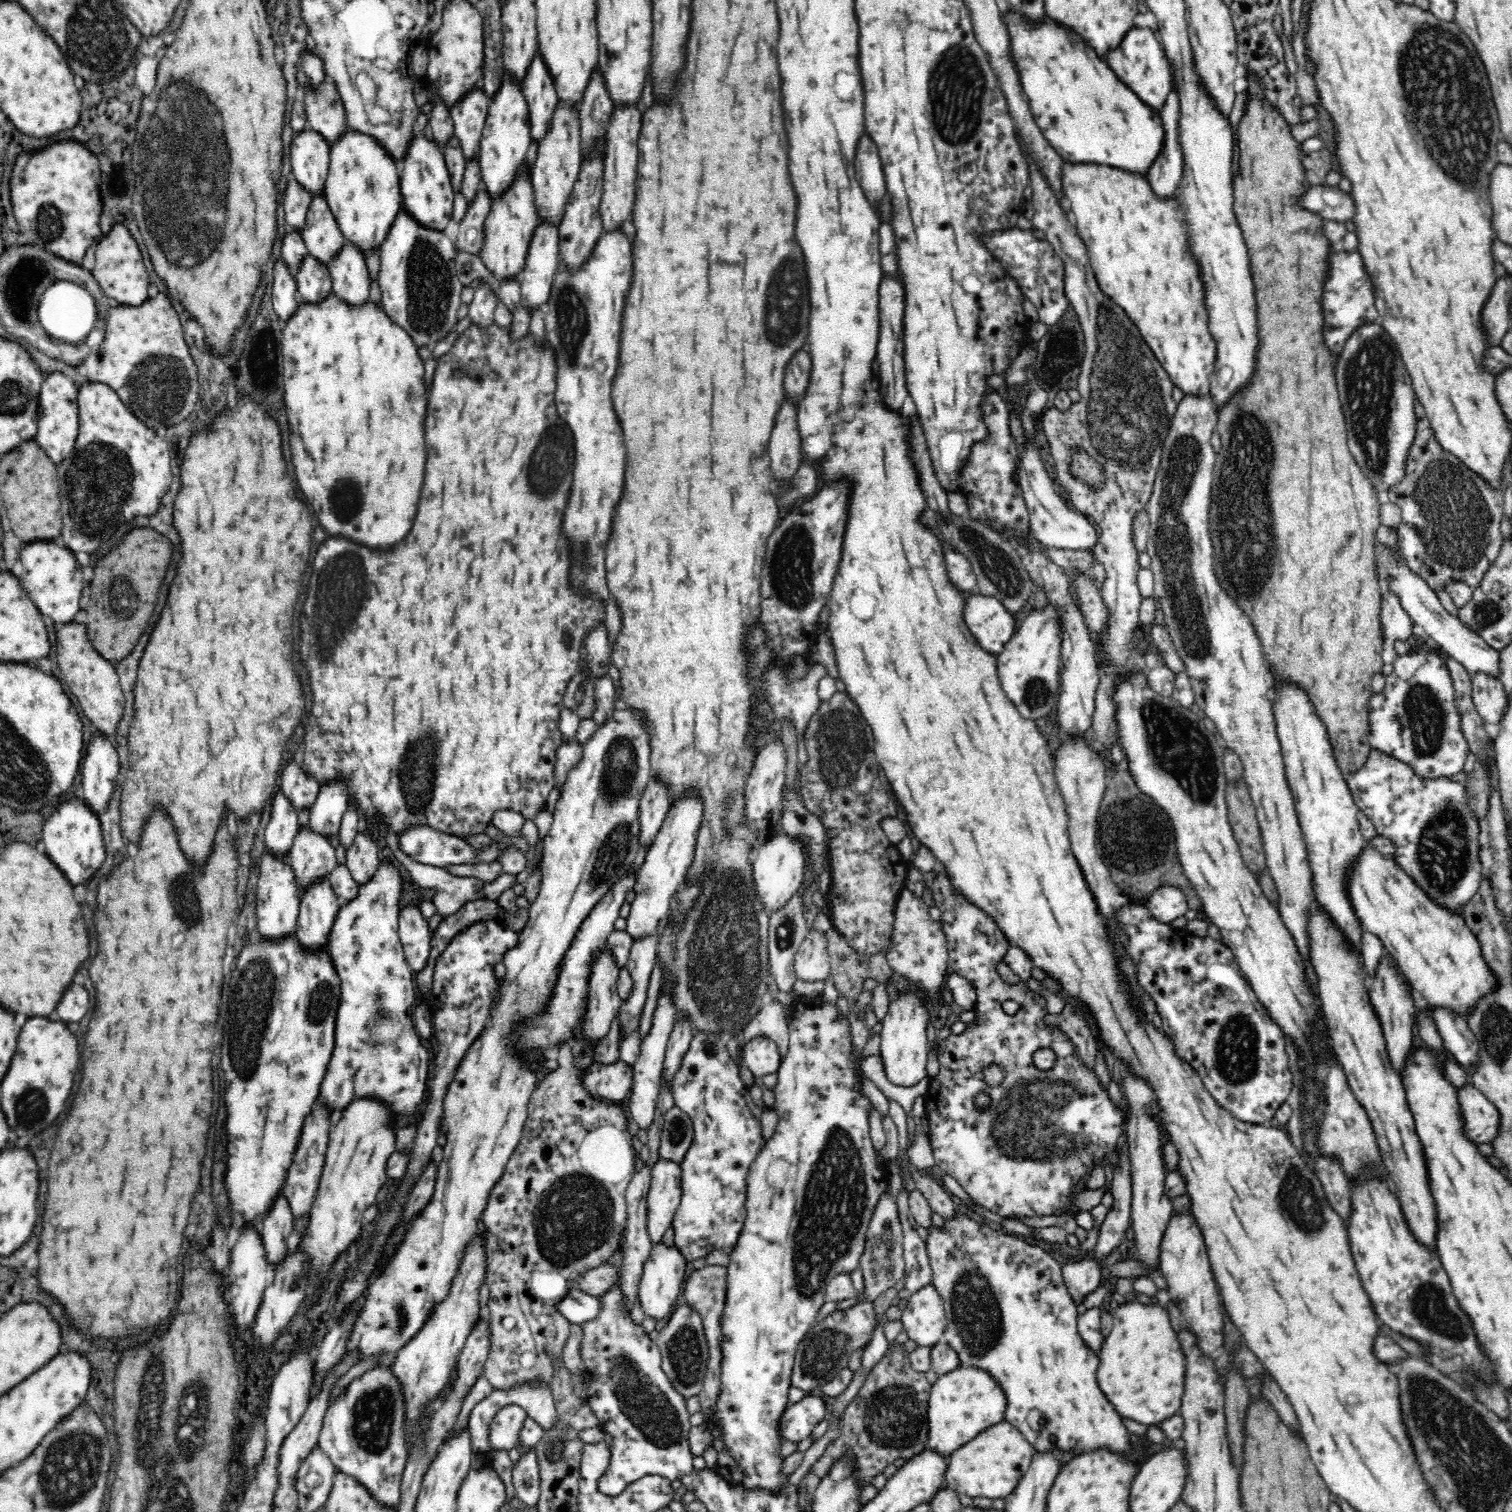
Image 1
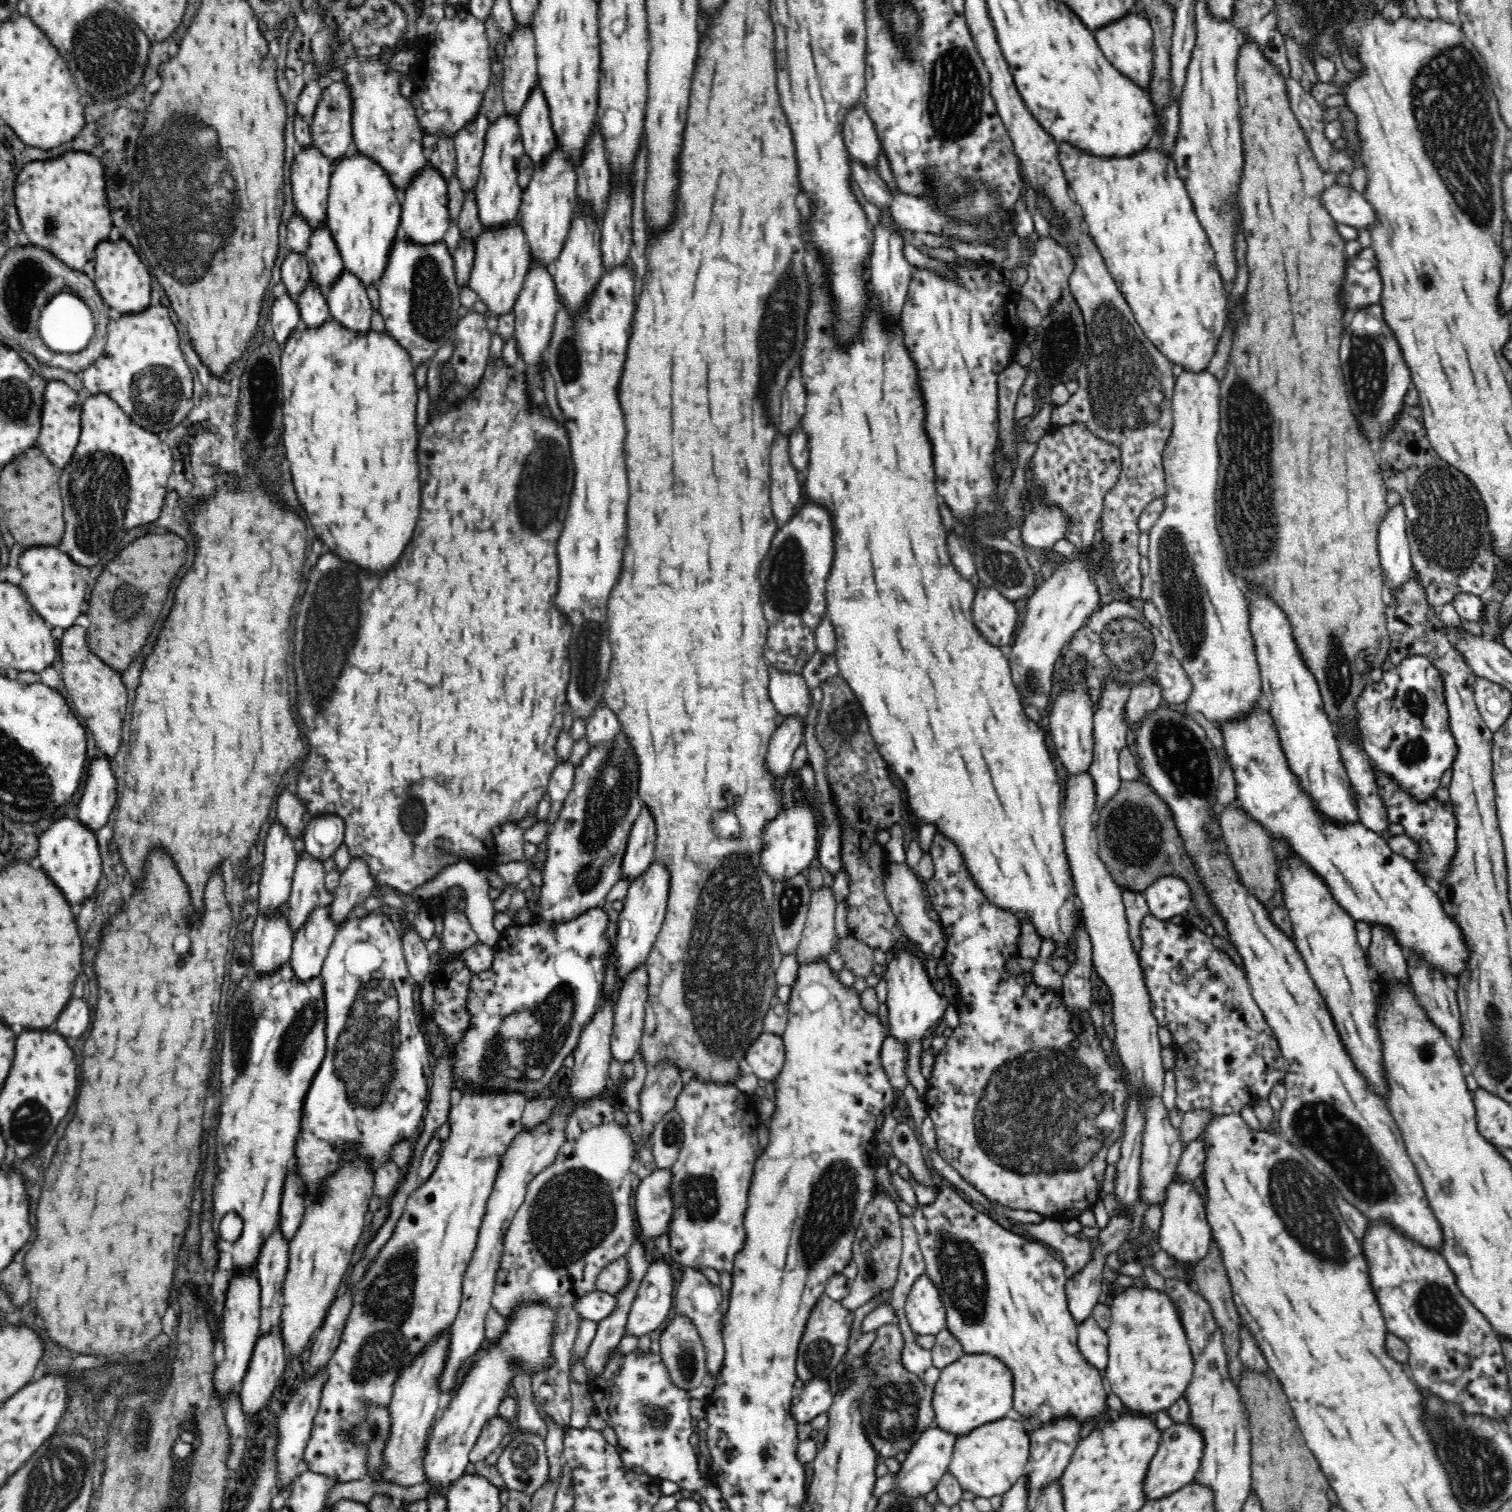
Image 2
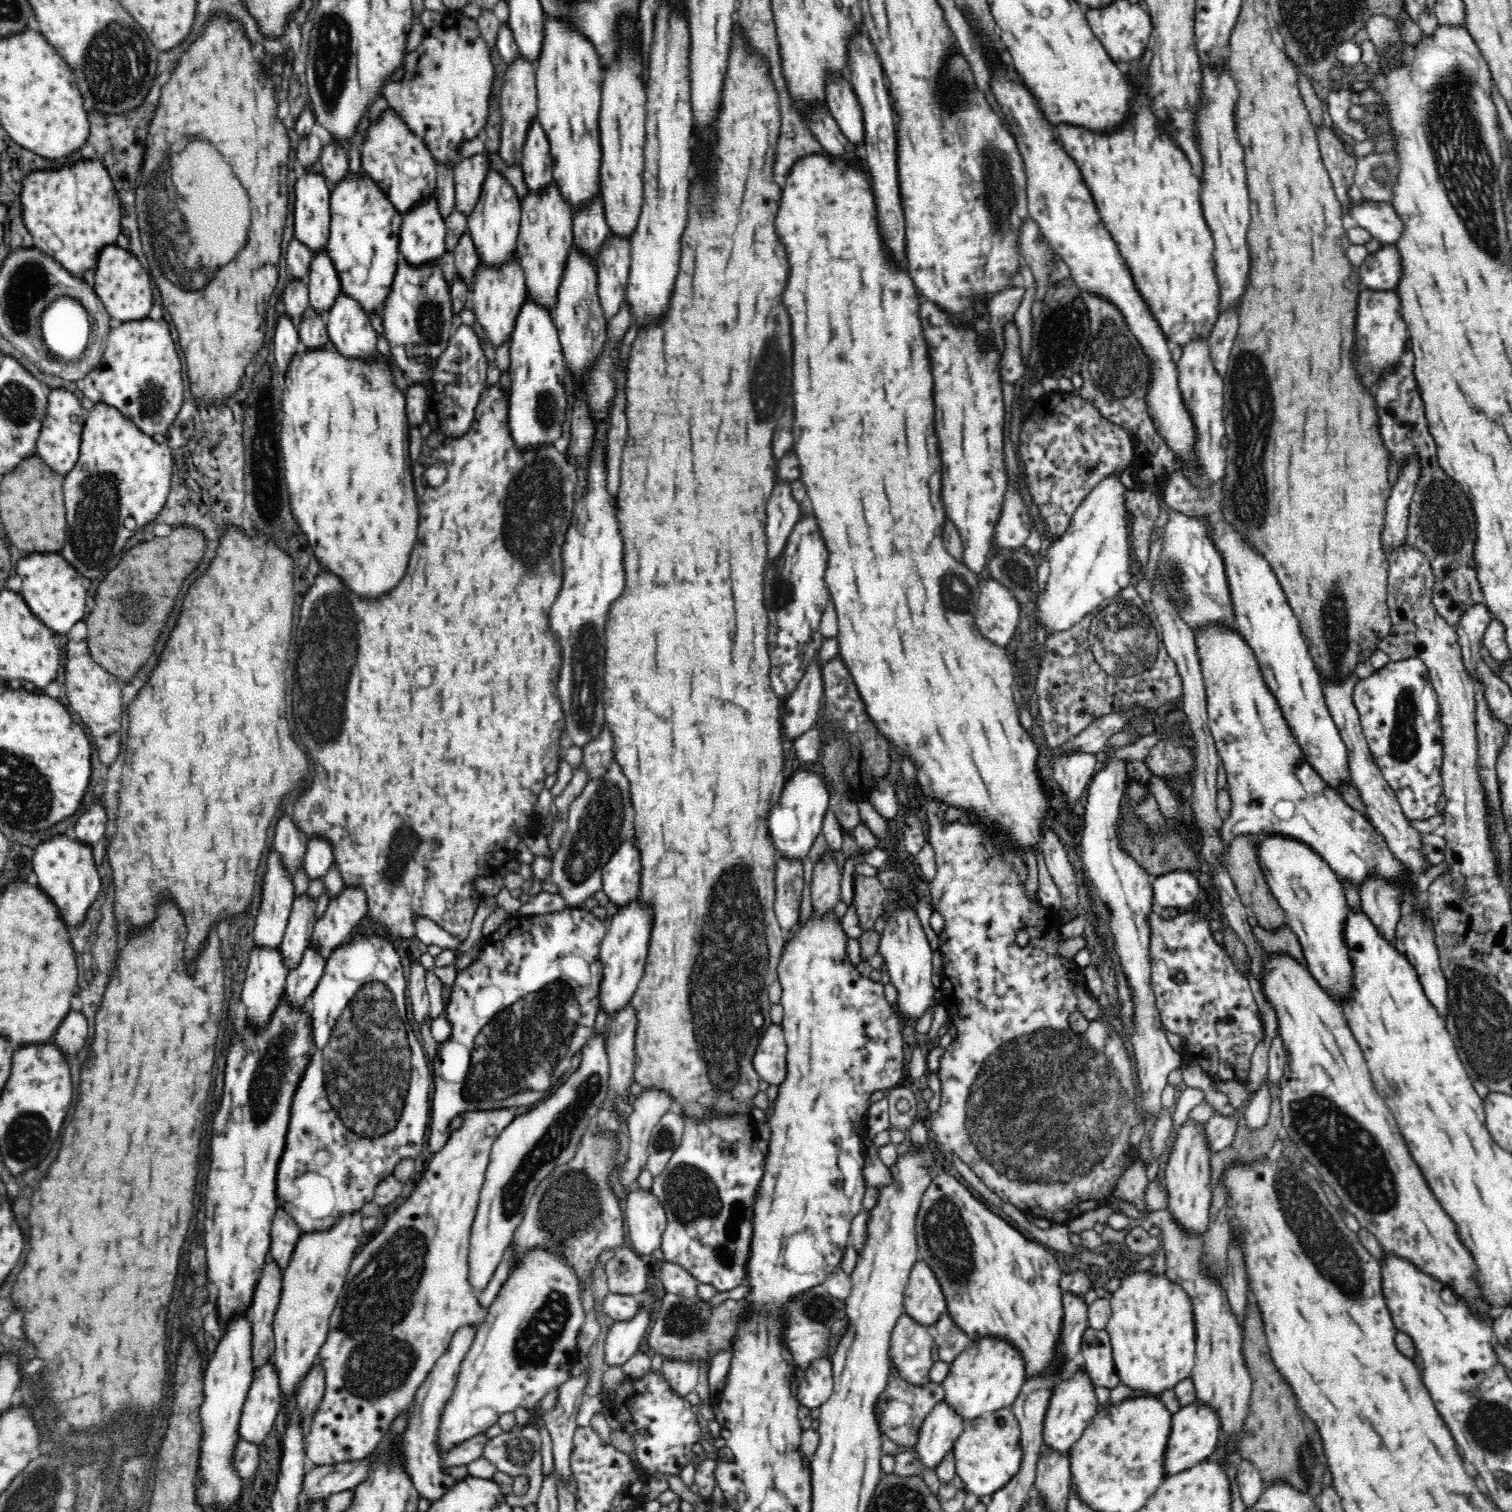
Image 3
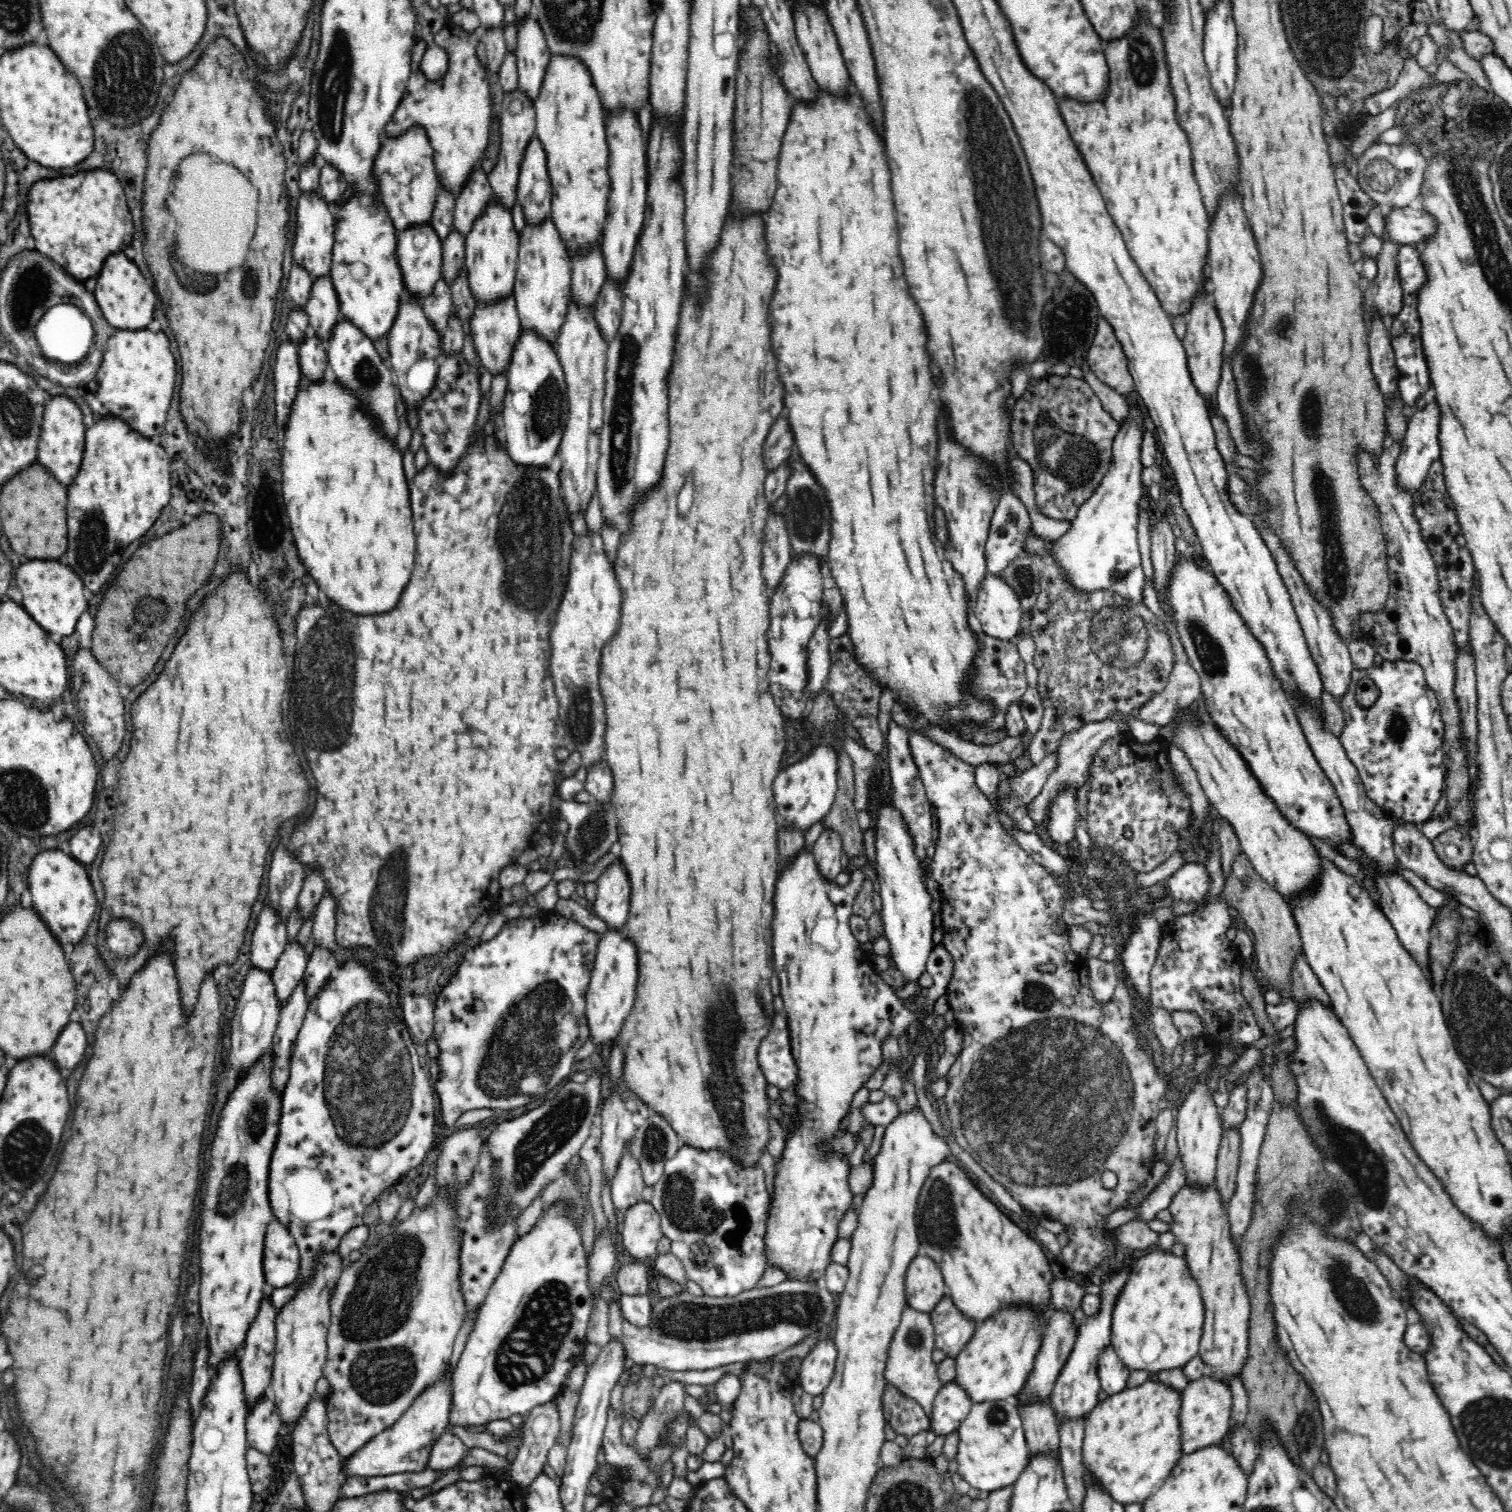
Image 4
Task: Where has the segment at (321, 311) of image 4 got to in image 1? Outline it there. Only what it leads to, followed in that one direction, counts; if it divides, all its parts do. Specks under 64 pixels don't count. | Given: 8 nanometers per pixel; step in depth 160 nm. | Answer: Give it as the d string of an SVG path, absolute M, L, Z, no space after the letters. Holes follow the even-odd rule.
M323 192L312 195L306 222L300 233L308 253L324 264L328 264L334 254L345 246L344 233L340 230Z

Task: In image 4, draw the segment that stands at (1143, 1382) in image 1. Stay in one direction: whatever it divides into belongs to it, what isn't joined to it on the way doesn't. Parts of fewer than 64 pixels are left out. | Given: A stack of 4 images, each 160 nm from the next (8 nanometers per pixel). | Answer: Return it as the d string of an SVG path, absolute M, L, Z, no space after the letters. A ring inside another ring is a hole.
M1157 1251L1146 1254L1135 1261L1128 1278L1112 1310L1110 1342L1122 1364L1131 1371L1146 1370L1156 1379L1160 1372L1183 1368L1198 1355L1200 1338L1204 1324L1204 1305L1196 1281L1190 1275L1190 1269L1184 1257L1178 1257L1169 1251Z

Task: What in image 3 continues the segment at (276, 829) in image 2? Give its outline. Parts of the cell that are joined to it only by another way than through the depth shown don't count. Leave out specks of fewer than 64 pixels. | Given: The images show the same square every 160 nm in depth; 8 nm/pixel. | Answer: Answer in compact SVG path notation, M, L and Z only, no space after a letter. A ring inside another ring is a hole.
M272 850L268 854L266 866L268 866L268 870L263 878L261 903L255 917L253 935L255 946L278 947L282 943L289 914L295 900L294 885L292 883L292 874L283 865L281 854L277 850L276 852Z

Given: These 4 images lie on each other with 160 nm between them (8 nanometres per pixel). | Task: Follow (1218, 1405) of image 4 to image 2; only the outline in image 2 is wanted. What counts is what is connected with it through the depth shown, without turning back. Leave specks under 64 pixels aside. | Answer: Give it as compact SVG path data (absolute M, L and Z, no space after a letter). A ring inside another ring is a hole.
M1190 1423L1173 1424L1168 1430L1164 1430L1161 1434L1158 1451L1154 1454L1152 1461L1148 1465L1149 1470L1144 1480L1144 1502L1170 1497L1172 1494L1176 1494L1178 1490L1182 1490L1190 1485L1199 1470L1203 1451L1204 1442L1202 1436Z

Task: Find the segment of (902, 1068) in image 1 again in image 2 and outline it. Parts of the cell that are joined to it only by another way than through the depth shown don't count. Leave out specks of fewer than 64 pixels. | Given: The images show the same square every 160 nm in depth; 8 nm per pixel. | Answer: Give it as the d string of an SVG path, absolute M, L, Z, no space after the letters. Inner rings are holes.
M902 948L900 952L893 951L888 962L884 974L881 976L886 980L888 990L885 1003L888 1008L888 1030L890 1031L888 1036L906 1047L908 1084L912 1084L918 1090L918 1096L922 1096L928 1089L927 1080L921 1073L921 1056L924 1052L922 1040L934 1032L934 1026L937 1023L943 1022L943 1015L950 1003L944 995L940 996L938 992L935 992L934 982L928 977L919 955L916 956L916 954L912 954L911 950Z

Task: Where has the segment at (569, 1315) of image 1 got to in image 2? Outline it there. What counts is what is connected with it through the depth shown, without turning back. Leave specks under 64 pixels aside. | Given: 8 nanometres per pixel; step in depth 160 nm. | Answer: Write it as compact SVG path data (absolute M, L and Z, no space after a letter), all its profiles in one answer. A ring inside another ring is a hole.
M592 1291L574 1302L574 1311L580 1320L599 1323L616 1310L616 1297L604 1291Z

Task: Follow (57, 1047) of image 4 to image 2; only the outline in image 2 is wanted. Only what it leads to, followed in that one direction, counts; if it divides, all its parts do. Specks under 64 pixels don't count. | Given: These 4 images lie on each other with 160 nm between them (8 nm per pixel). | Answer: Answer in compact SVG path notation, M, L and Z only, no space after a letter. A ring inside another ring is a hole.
M72 998L58 1016L56 1028L66 1038L78 1038L90 1026L90 1022L86 1022L86 1018L90 1018L88 1004L82 998Z

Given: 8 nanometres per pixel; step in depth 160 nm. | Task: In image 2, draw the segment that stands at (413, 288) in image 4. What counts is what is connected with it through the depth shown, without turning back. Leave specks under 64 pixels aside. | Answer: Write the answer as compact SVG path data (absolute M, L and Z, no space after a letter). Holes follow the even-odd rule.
M429 163L422 166L422 170L418 170L418 174L405 188L397 238L407 238L420 245L432 245L434 242L440 242L450 224L448 203L447 180L443 174Z

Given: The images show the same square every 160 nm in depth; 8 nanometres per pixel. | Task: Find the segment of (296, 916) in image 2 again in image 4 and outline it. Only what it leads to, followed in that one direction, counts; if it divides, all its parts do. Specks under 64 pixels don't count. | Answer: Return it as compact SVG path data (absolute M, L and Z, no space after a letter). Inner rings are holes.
M297 938L288 942L276 967L272 970L272 980L275 982L276 995L281 1006L286 1003L294 988L298 986L298 982L303 979L308 960L309 954L305 946L297 942Z

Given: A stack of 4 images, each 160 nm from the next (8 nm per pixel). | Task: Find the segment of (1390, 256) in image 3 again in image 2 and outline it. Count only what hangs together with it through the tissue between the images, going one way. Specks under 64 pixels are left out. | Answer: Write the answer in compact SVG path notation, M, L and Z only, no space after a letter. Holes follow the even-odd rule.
M1364 248L1356 256L1346 257L1342 288L1338 303L1348 317L1355 312L1380 303L1382 279L1378 273L1374 250Z

